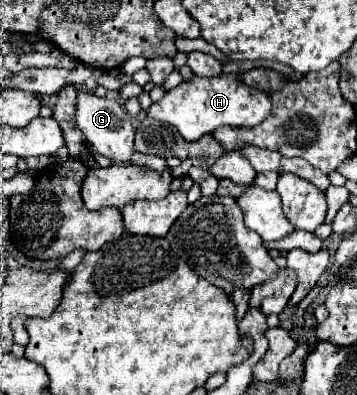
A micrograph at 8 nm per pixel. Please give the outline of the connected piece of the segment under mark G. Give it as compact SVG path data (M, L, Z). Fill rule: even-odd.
M77 91L77 103L75 103L75 121L77 127L83 131L89 143L93 143L95 151L115 159L117 165L121 163L131 163L129 157L135 151L133 147L133 127L131 127L131 117L125 111L125 107L113 99L107 97L97 97L91 91Z

